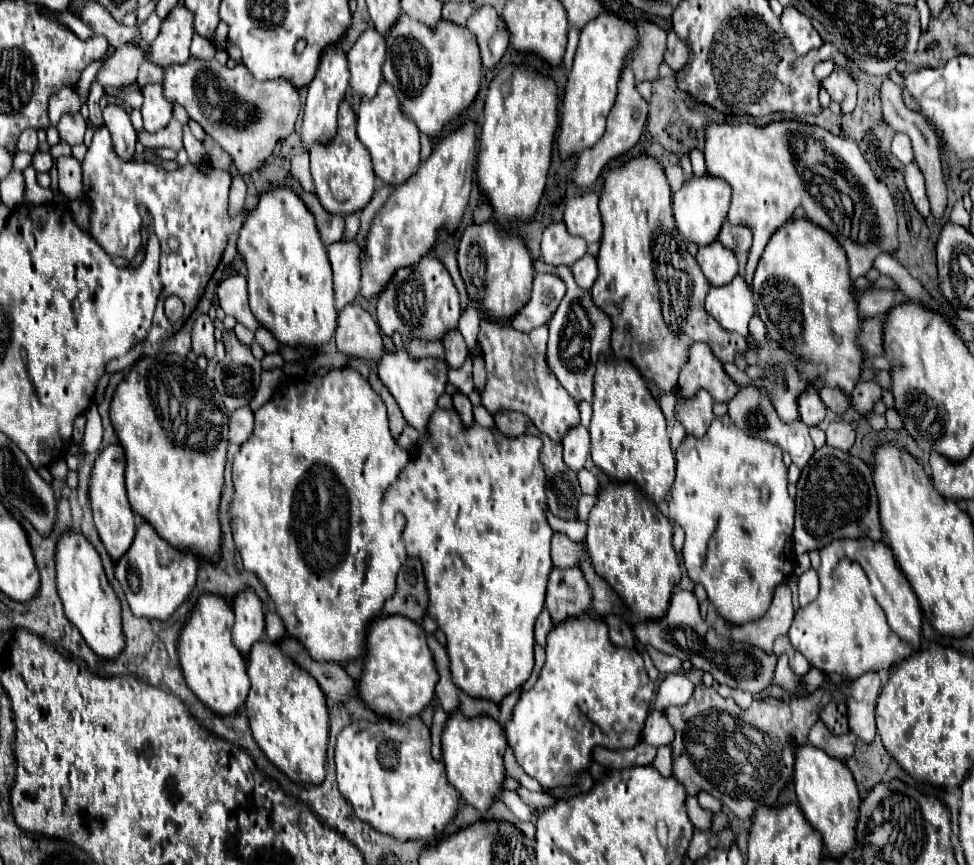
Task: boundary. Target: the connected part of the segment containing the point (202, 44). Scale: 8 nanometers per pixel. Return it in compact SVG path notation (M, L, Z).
M198 34L194 36L192 40L192 56L198 56L198 58L212 58L216 54L216 48L206 40L206 38L200 38Z

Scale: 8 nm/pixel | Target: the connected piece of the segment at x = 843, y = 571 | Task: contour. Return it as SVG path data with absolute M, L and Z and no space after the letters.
M870 538L834 540L820 550L820 568L816 572L820 592L810 604L794 614L788 630L790 644L810 662L810 666L824 674L840 674L846 680L856 680L864 672L896 666L920 648L920 604L886 542L874 542Z

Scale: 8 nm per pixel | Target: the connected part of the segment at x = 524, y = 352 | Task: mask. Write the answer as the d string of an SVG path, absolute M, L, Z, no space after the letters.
M480 320L478 344L482 346L487 372L484 390L480 393L481 403L488 412L498 410L522 412L532 420L532 424L542 434L546 434L554 442L560 442L570 428L580 424L580 414L576 402L572 402L570 394L560 386L560 382L548 368L546 342L548 342L548 326L540 326L524 334L508 324Z

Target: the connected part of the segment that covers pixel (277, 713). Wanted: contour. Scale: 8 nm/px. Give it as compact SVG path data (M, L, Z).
M266 640L252 646L248 656L248 676L252 682L246 714L256 744L266 758L290 780L320 784L324 780L328 748L328 706L326 694L312 674L296 666L282 650Z

